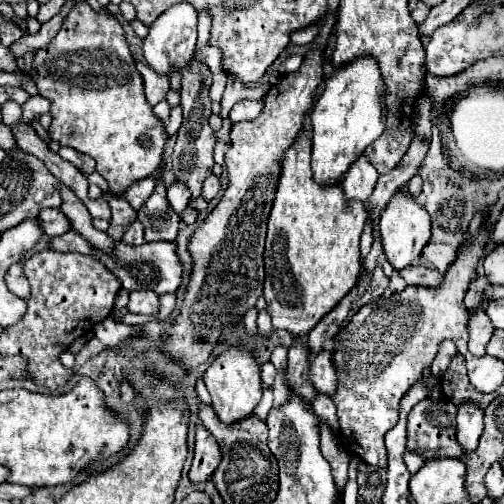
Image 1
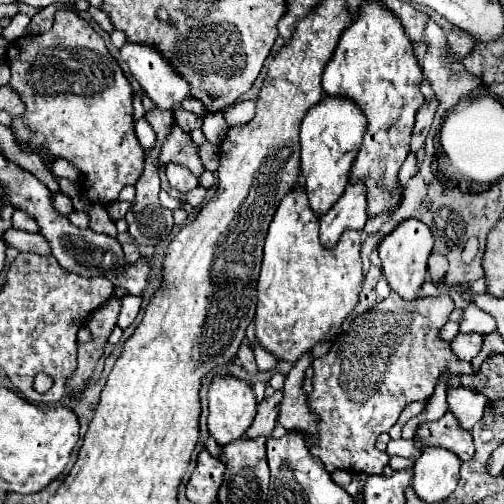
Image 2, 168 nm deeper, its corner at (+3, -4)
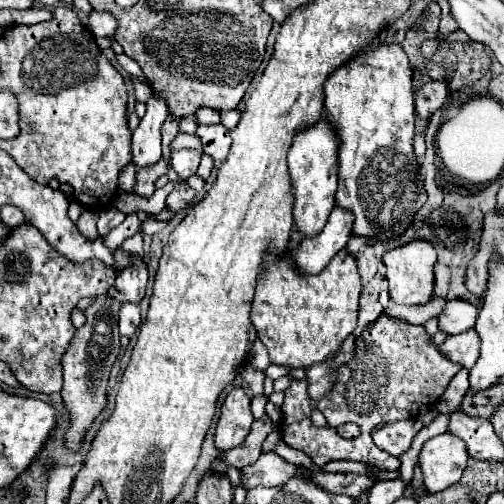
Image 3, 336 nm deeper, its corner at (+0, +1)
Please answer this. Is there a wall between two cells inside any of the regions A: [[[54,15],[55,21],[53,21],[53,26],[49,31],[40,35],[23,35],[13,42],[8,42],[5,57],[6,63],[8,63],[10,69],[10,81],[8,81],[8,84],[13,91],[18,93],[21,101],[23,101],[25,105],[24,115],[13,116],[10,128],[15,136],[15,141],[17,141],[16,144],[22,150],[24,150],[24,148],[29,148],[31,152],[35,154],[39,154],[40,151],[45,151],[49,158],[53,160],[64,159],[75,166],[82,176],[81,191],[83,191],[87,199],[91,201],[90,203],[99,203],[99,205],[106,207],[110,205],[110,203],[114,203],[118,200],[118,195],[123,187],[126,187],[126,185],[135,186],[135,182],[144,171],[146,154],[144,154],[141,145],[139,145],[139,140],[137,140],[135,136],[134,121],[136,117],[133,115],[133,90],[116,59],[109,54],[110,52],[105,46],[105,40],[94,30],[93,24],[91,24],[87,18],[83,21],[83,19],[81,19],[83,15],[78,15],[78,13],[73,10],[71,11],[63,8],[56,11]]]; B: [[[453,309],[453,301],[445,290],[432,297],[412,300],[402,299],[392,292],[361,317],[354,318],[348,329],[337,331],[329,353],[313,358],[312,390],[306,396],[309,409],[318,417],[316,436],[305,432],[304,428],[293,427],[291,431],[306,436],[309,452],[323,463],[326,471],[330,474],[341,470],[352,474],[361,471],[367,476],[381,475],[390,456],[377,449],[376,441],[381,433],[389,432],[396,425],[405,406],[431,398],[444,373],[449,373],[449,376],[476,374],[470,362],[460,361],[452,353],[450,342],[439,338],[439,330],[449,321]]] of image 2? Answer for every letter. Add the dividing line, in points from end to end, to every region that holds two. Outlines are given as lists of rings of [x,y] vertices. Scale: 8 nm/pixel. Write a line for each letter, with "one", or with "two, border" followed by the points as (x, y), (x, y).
A: one
B: one

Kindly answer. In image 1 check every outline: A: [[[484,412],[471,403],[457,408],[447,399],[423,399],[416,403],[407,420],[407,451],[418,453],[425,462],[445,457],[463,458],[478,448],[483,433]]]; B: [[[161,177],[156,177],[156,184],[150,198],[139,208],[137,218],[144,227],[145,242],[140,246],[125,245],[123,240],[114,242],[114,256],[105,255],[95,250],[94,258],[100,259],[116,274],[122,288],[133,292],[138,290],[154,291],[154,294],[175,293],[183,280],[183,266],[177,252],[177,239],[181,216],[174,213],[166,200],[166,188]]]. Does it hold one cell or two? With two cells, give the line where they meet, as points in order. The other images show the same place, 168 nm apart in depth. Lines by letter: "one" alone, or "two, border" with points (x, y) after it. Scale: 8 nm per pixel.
A: two, border (457, 408), (454, 424), (455, 438), (464, 455)
B: two, border (145, 242), (160, 240), (174, 242)

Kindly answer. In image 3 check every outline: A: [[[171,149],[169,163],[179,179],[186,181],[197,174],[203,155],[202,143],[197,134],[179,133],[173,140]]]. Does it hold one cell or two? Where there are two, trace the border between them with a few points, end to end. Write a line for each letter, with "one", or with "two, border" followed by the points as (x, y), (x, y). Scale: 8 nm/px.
A: two, border (172, 151), (179, 148), (194, 148), (202, 151)

